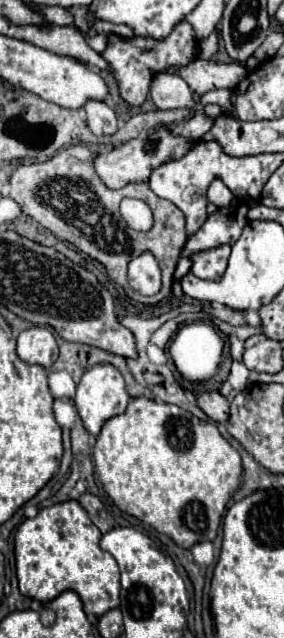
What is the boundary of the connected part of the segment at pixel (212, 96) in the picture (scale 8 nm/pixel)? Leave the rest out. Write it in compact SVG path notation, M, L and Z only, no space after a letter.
M212 89L208 93L202 95L200 99L202 105L206 103L216 103L222 107L222 113L226 115L234 115L234 107L232 107L232 91L230 89Z

